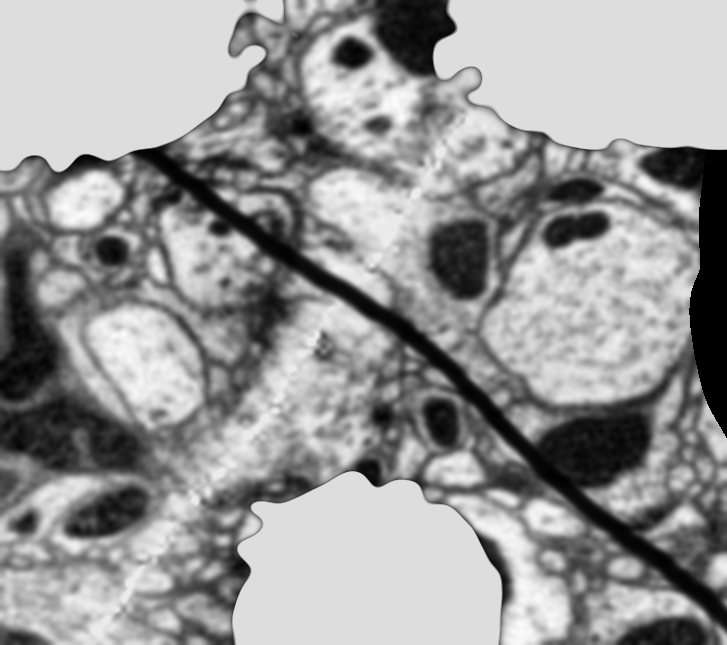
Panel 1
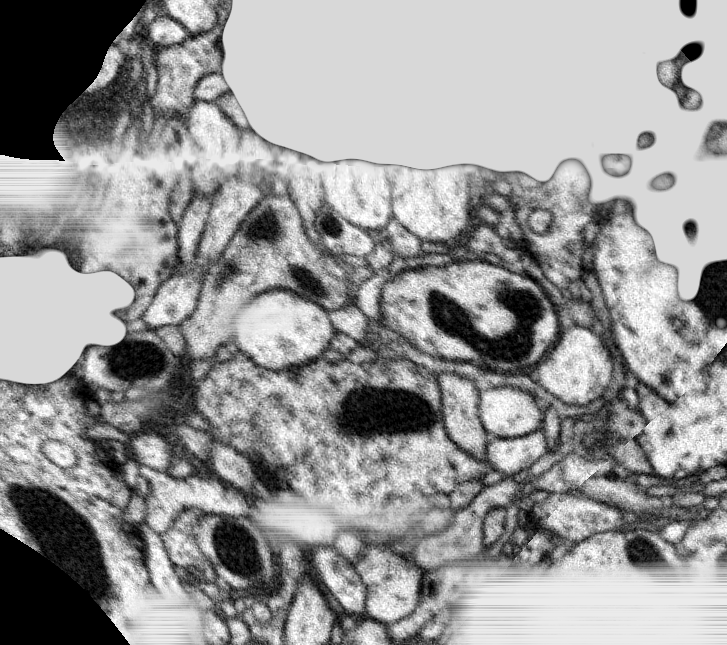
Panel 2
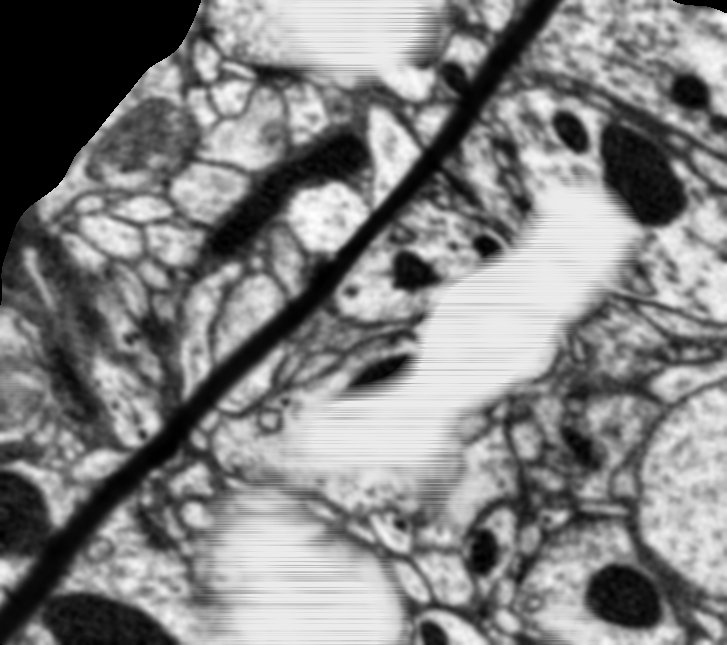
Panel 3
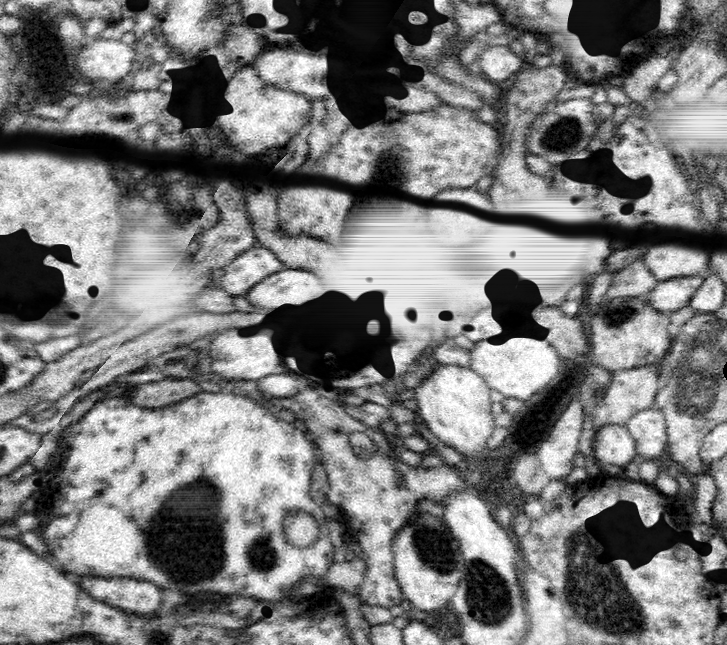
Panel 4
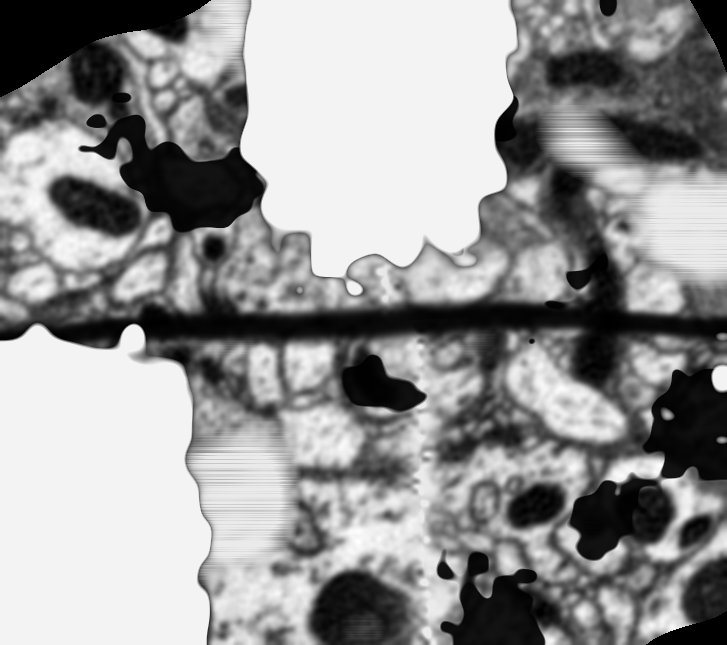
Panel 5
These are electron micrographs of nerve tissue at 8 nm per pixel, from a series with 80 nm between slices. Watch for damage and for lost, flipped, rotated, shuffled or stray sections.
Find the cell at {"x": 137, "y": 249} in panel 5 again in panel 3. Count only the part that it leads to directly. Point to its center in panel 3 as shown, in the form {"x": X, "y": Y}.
{"x": 410, "y": 582}

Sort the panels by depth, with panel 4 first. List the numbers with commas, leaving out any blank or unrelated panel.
4, 2, 3, 5, 1

